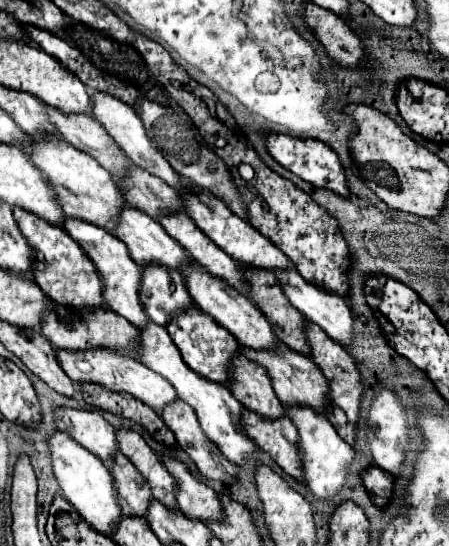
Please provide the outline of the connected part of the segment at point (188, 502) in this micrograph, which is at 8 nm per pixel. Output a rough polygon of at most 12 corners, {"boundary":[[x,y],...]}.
{"boundary":[[172,457],[162,463],[178,483],[176,501],[184,517],[222,521],[216,491],[194,479]]}

